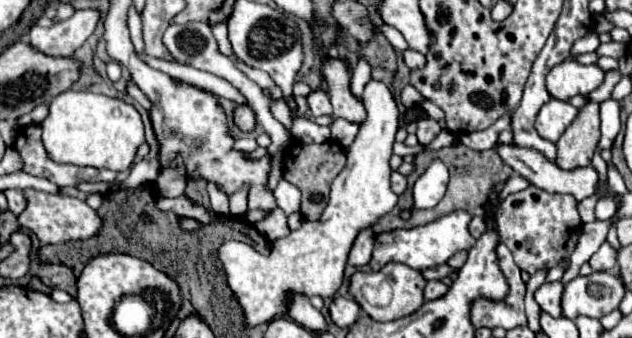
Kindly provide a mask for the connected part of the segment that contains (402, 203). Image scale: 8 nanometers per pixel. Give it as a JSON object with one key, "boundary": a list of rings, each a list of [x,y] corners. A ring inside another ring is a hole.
{"boundary":[[[456,143],[456,145],[452,145],[452,147],[444,147],[444,149],[438,149],[438,151],[424,151],[424,153],[418,153],[418,155],[414,157],[414,161],[412,161],[412,163],[414,163],[414,171],[408,175],[408,189],[412,189],[414,181],[418,179],[418,173],[422,173],[422,171],[430,165],[432,159],[442,159],[442,161],[446,163],[446,167],[450,169],[450,183],[448,183],[448,189],[446,189],[446,195],[442,197],[442,201],[440,201],[436,207],[432,207],[432,209],[422,209],[422,211],[414,209],[414,211],[412,211],[412,217],[410,217],[408,221],[402,221],[402,219],[400,219],[400,211],[402,211],[402,209],[410,209],[410,203],[408,203],[410,199],[406,199],[406,193],[402,193],[400,199],[398,199],[398,203],[396,203],[396,207],[394,207],[390,213],[386,213],[386,215],[372,227],[372,231],[374,231],[376,235],[382,233],[382,231],[396,231],[396,229],[410,229],[410,227],[426,225],[426,223],[430,223],[430,221],[442,217],[442,215],[448,215],[450,211],[476,213],[476,209],[482,207],[484,201],[488,199],[490,189],[492,189],[496,183],[508,179],[508,177],[514,173],[506,163],[502,163],[500,155],[498,155],[494,149],[488,149],[488,151],[472,151],[472,149],[468,149],[468,147],[460,145],[460,143]]]}

